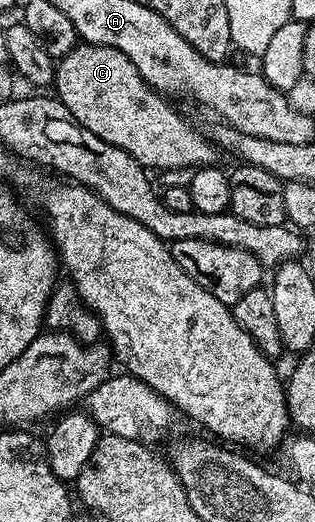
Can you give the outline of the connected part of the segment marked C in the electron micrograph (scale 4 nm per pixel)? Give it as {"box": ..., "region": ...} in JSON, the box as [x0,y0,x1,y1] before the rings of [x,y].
{"box":[55,42,219,171],"region":[[[82,42],[71,53],[67,53],[55,63],[55,95],[67,109],[71,109],[71,117],[79,121],[83,129],[91,129],[95,137],[103,137],[111,145],[131,153],[135,161],[139,161],[146,169],[157,171],[177,171],[180,167],[198,169],[216,164],[219,151],[208,138],[205,139],[172,107],[170,100],[159,91],[147,85],[131,65],[129,58],[119,49],[111,49],[107,45],[95,45]]]}

